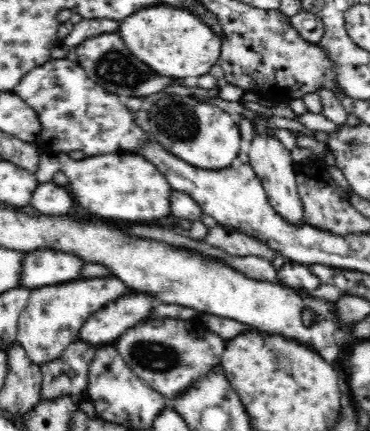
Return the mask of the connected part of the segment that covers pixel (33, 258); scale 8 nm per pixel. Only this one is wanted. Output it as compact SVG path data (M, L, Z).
M41 248L30 251L27 257L23 257L19 280L25 288L35 289L84 279L81 277L81 269L85 264L85 260L77 255Z

